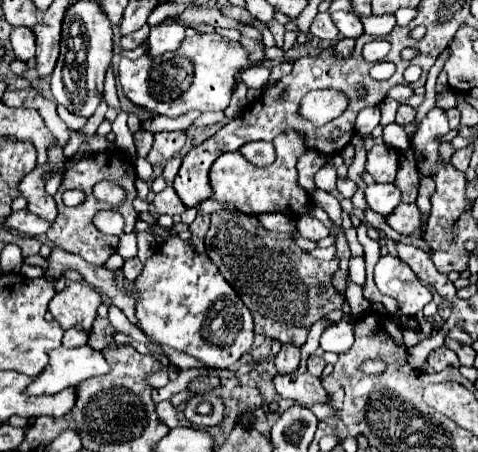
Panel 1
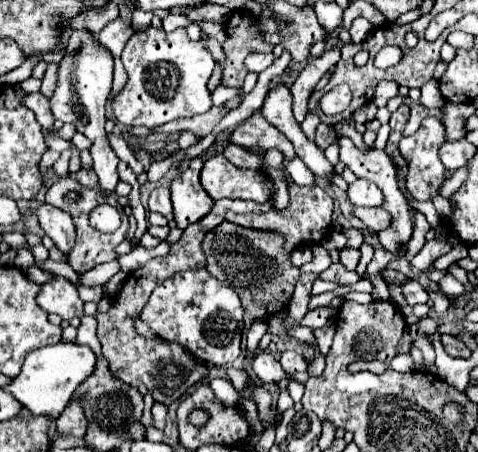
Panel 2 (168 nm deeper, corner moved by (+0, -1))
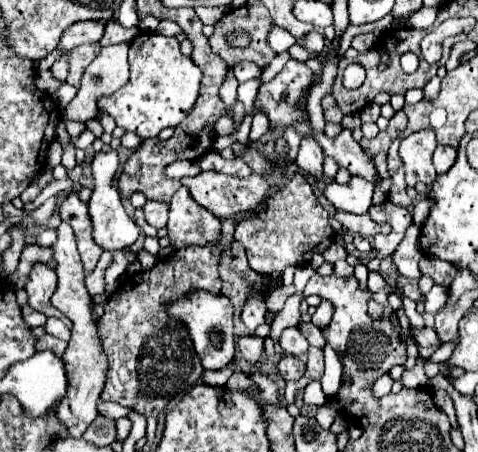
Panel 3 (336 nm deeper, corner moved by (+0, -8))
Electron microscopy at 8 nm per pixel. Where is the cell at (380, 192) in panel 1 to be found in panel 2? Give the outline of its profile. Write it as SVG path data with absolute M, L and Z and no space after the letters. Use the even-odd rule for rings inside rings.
M366 179L354 181L348 187L348 197L358 207L380 207L384 203L384 193Z

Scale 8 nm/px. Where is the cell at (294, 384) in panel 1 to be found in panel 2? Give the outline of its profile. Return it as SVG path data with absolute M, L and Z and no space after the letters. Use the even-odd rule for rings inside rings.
M260 351L260 353L254 357L252 369L254 369L256 377L258 377L262 383L278 385L282 379L288 377L288 373L282 369L282 365L280 365L268 351Z

